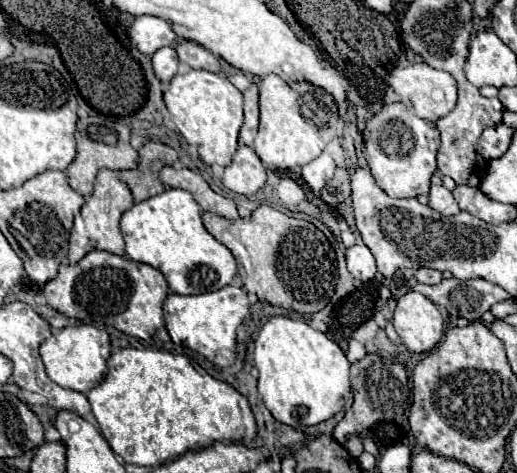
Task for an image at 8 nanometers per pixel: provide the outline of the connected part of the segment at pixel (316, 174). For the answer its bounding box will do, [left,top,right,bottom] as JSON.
[301,153,335,195]

